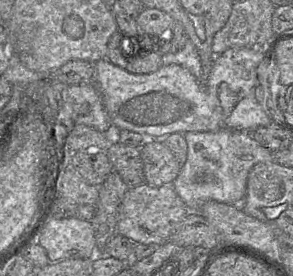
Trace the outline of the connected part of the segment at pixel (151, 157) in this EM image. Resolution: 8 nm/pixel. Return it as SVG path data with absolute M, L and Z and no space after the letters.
M147 139L140 149L145 182L151 186L172 185L179 175L181 164L163 143Z

